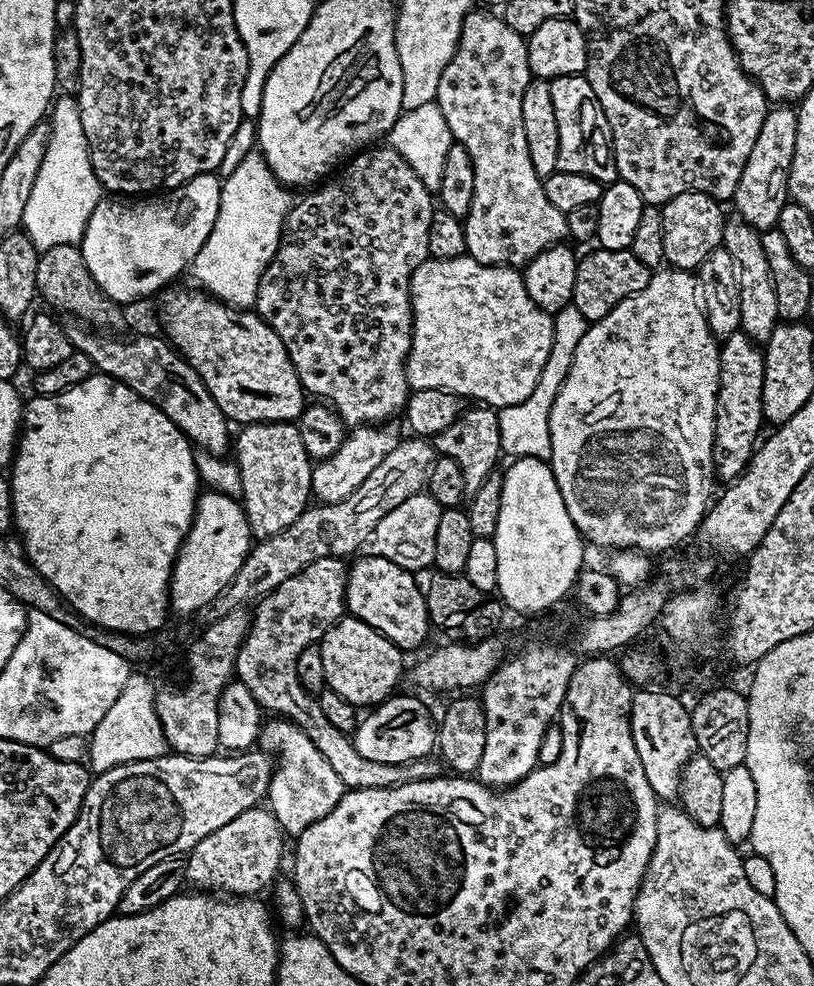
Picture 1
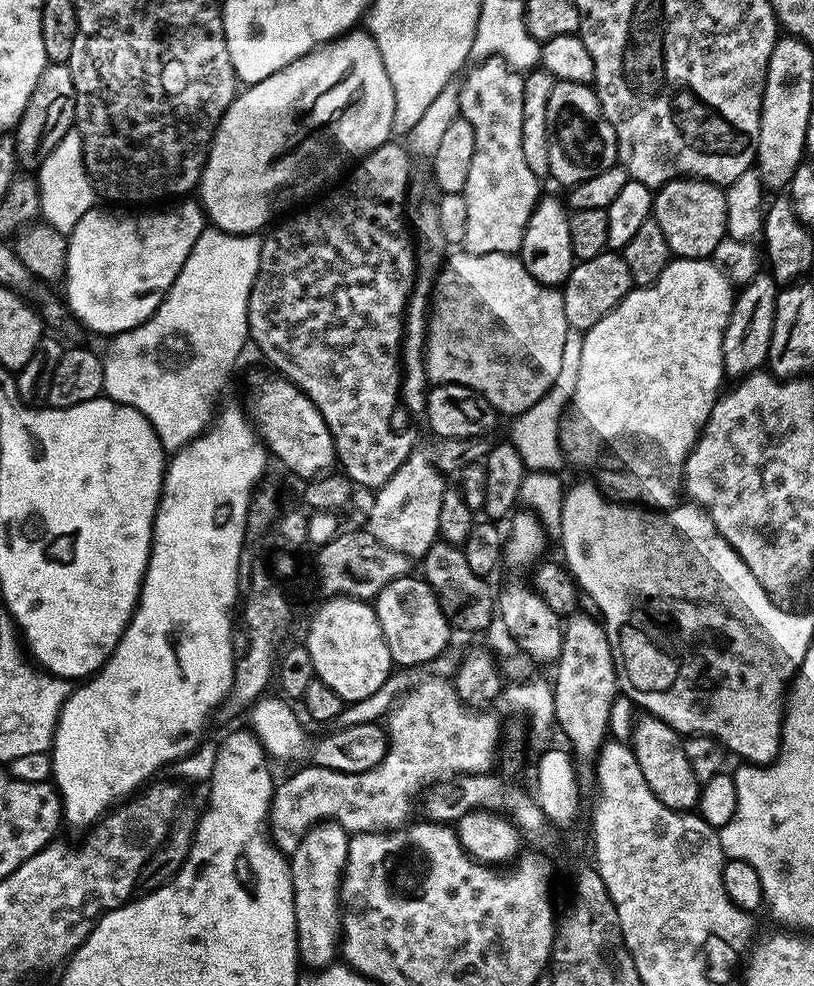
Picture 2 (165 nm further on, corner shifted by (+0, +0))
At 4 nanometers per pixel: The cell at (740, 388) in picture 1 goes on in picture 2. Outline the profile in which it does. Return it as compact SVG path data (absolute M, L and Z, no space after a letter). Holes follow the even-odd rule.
M757 271L756 277L739 289L732 305L732 313L722 338L724 374L728 378L743 378L761 371L768 363L770 338L776 317L778 285L767 271Z

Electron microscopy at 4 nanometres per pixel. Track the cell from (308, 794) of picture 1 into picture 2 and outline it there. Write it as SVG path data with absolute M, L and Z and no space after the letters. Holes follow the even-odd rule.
M316 822L300 839L300 845L291 853L292 885L296 907L296 946L301 961L327 968L337 959L342 944L342 909L340 881L344 863L348 861L350 833L335 822Z

